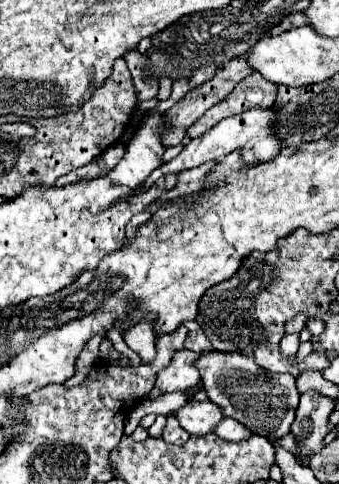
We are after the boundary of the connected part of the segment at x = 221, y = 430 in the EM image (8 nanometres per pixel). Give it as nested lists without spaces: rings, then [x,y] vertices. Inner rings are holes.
[[[225,417],[225,421],[221,421],[217,425],[215,433],[225,441],[245,441],[245,437],[253,437],[253,433],[249,433],[249,429],[245,429],[245,425],[233,421],[231,417]]]

